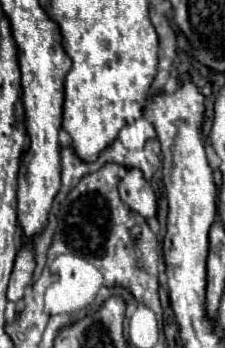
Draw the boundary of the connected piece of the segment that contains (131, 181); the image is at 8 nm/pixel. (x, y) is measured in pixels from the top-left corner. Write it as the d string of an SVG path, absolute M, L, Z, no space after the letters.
M128 169L126 177L120 179L120 197L122 201L134 209L144 219L152 219L158 213L158 199L150 183L142 177L140 169Z

